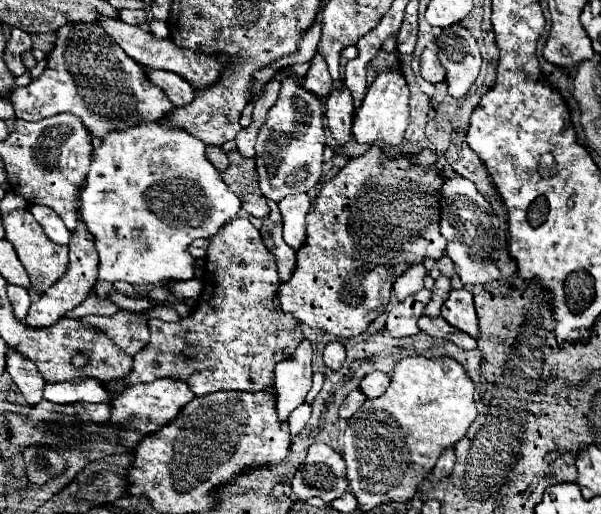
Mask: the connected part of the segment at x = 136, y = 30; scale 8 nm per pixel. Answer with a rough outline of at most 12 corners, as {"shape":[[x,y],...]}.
{"shape":[[96,22],[136,62],[170,70],[194,88],[220,78],[224,58],[156,40],[140,26]]}

